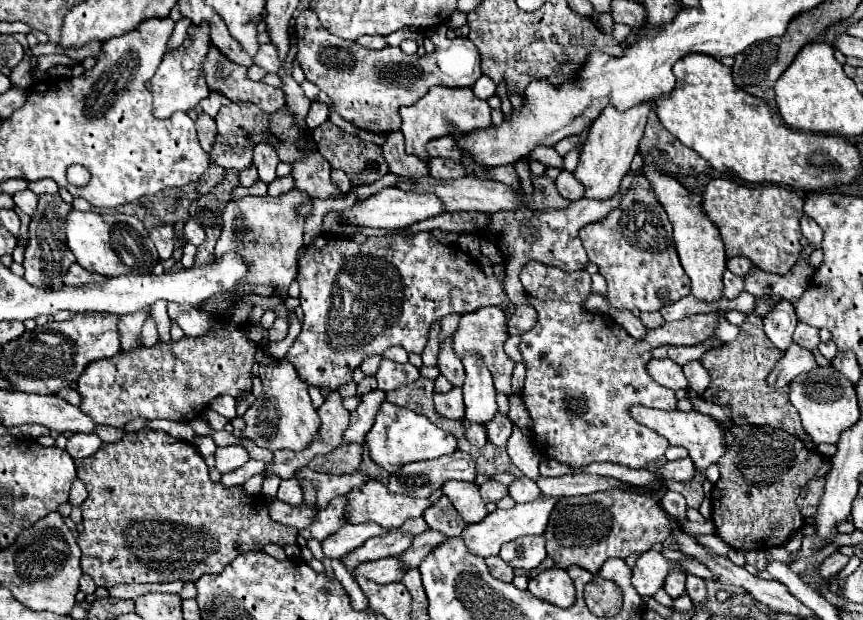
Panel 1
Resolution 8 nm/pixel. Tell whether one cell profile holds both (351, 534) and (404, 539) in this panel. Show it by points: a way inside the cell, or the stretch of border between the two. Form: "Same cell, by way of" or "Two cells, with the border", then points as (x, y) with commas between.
Two cells, with the border (342, 560), (349, 552), (361, 547), (368, 539), (378, 537), (378, 535), (383, 535), (388, 531)

